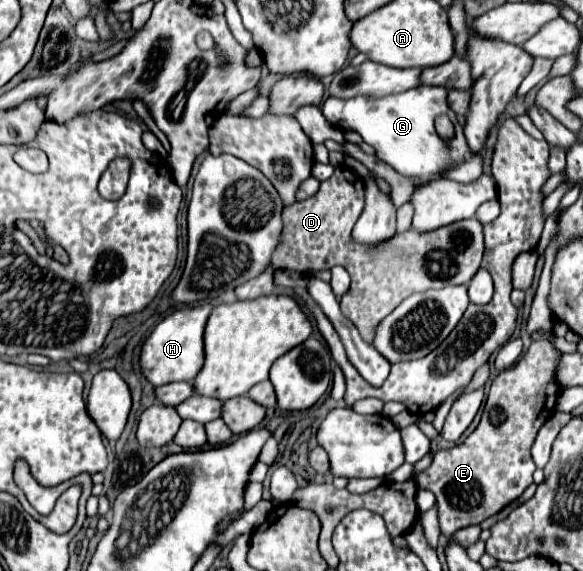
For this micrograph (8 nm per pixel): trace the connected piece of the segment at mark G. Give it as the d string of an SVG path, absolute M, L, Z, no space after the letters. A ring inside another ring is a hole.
M419 85L405 93L387 95L385 99L333 99L323 105L323 115L341 131L357 131L365 143L373 145L377 157L389 163L395 171L407 177L417 177L423 183L431 183L439 173L455 163L461 163L469 153L463 127L447 101L447 89L441 86ZM447 113L455 125L455 137L443 143L435 131L435 117Z

